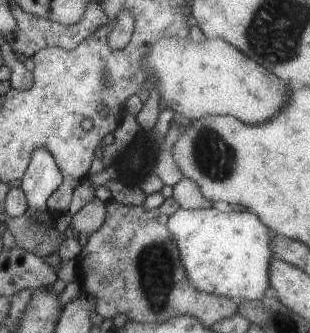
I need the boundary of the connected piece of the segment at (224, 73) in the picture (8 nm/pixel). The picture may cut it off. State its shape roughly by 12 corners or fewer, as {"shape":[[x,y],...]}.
{"shape":[[159,37],[143,67],[191,121],[259,125],[287,82],[220,37]]}

